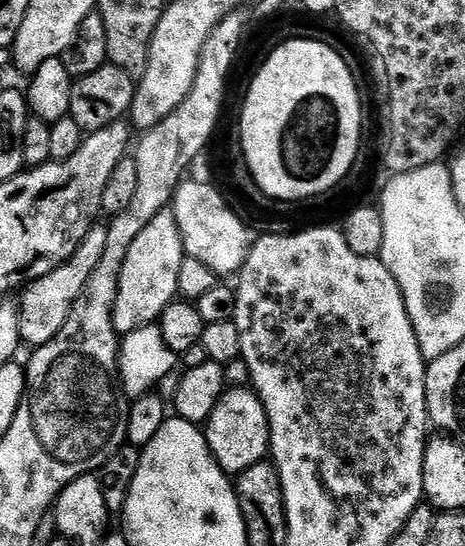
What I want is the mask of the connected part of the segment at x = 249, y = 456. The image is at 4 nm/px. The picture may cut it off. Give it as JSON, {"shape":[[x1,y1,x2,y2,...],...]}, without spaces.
{"shape":[[248,386,231,387,222,390,217,396,216,403,207,415,209,424,204,424,203,430,218,463,226,472,236,473,266,458,269,449,269,422,256,391]]}

